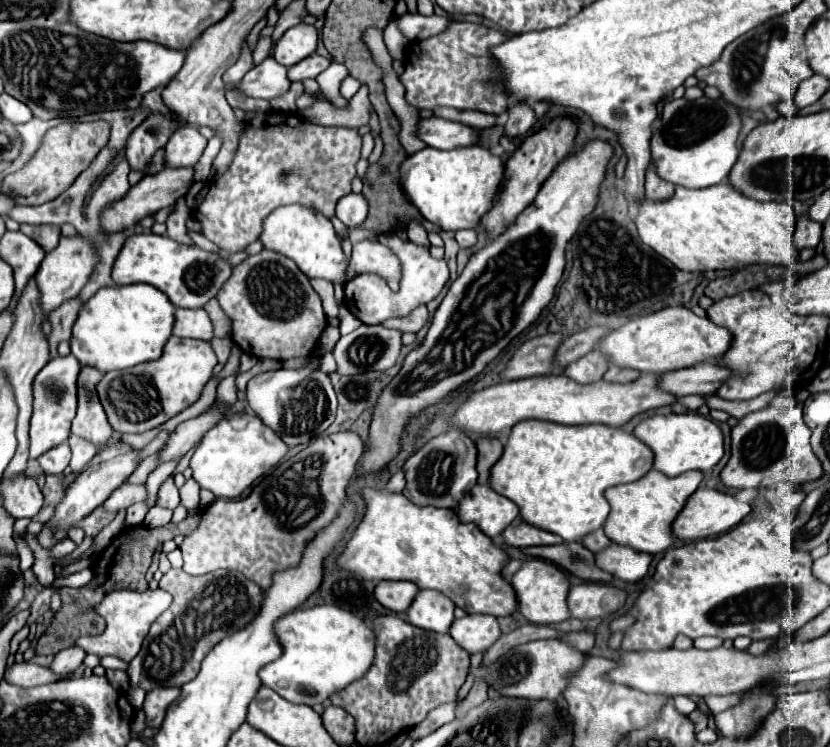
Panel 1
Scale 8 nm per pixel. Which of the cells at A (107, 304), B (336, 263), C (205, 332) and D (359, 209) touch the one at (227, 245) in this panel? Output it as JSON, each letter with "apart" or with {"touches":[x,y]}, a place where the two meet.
{"A":"apart","B":{"touches":[291,204]},"C":"apart","D":{"touches":[339,199]}}

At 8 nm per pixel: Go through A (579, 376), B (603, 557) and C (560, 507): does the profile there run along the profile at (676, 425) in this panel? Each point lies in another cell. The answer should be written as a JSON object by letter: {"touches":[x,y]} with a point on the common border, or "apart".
{"A":"apart","B":"apart","C":{"touches":[647,446]}}

